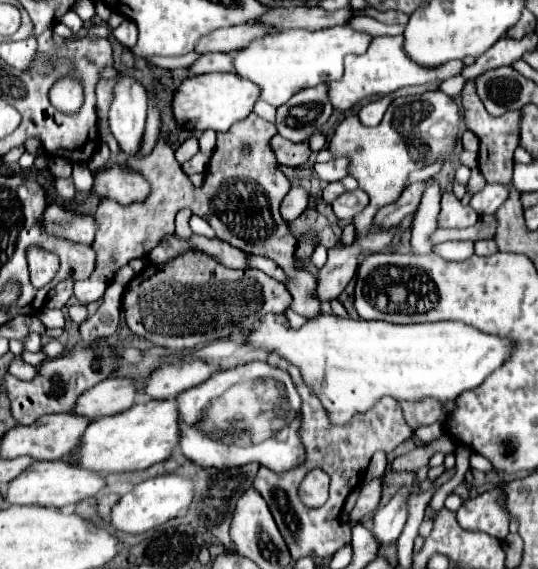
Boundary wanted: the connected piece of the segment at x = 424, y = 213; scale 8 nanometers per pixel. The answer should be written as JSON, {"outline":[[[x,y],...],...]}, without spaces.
{"outline":[[[429,179],[427,187],[423,191],[419,209],[417,209],[415,219],[413,219],[413,237],[411,237],[413,253],[419,253],[419,255],[431,253],[433,245],[429,245],[429,235],[437,229],[439,201],[441,201],[439,181],[437,179]]]}

